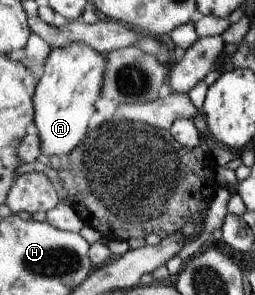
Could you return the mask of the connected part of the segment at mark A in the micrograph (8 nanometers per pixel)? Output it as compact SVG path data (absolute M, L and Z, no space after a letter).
M69 44L63 48L51 49L43 74L34 87L31 96L33 125L37 129L40 159L45 162L50 156L67 155L77 146L81 136L95 121L94 102L100 98L101 78L105 60L85 44Z

